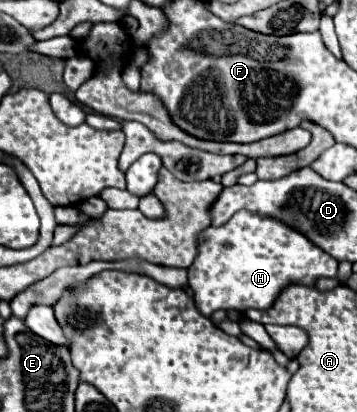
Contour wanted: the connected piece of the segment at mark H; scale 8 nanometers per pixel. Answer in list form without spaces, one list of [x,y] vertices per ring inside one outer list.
[[[237,211],[225,225],[221,227],[207,227],[199,235],[197,245],[197,257],[193,265],[189,267],[189,287],[195,295],[197,309],[211,317],[213,311],[225,309],[225,311],[245,311],[245,309],[269,309],[277,295],[287,287],[289,283],[303,283],[303,285],[315,285],[315,279],[319,277],[335,277],[339,261],[333,259],[329,253],[319,249],[315,243],[311,243],[303,233],[289,227],[287,223],[257,215],[251,211]]]

